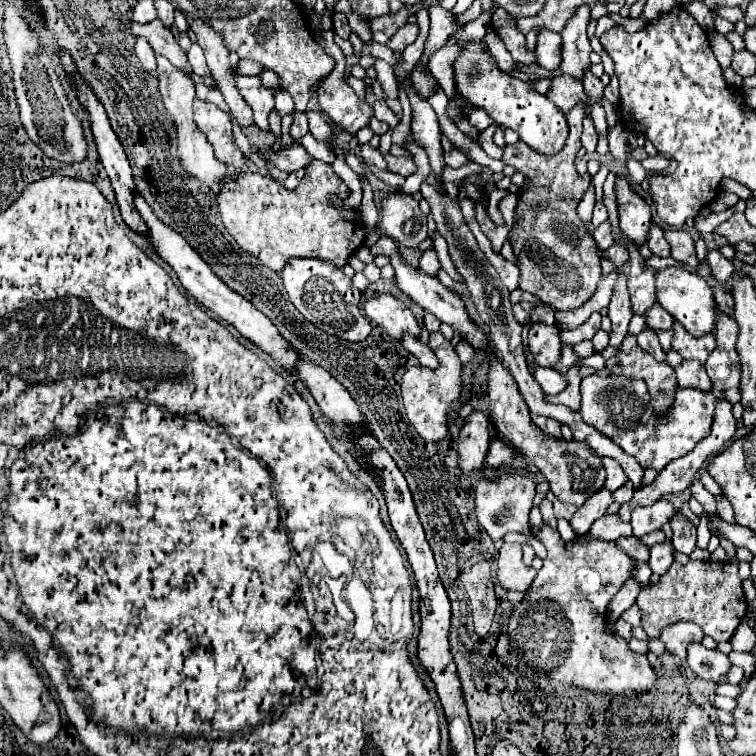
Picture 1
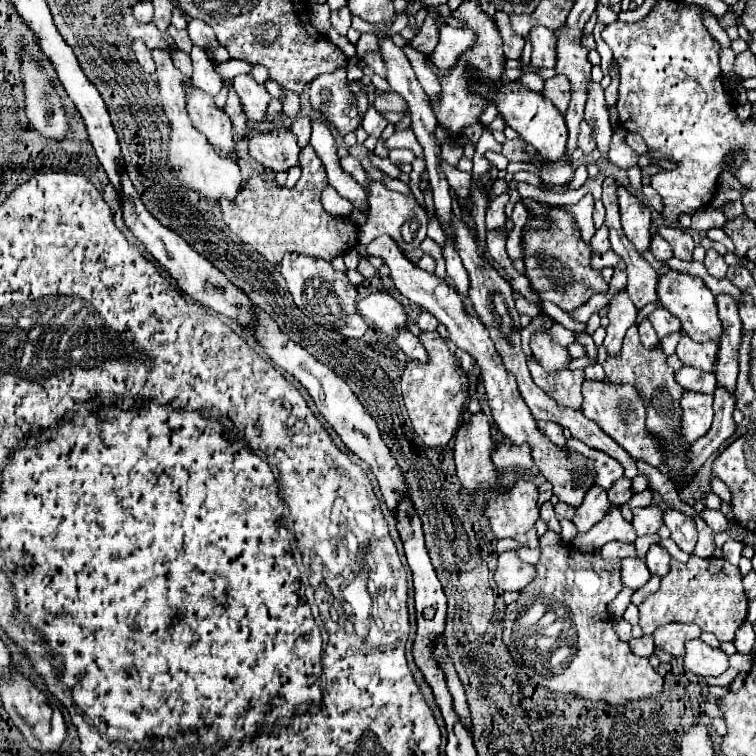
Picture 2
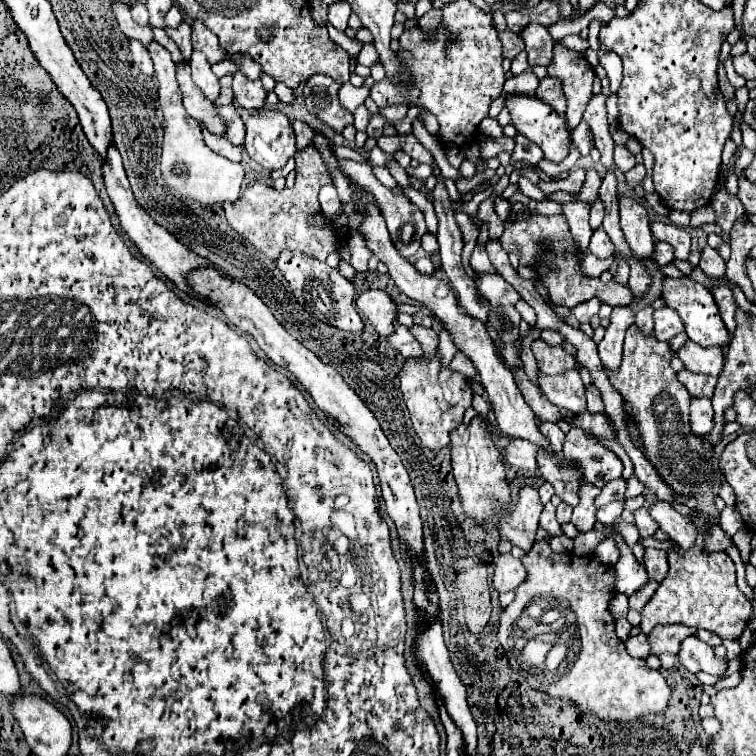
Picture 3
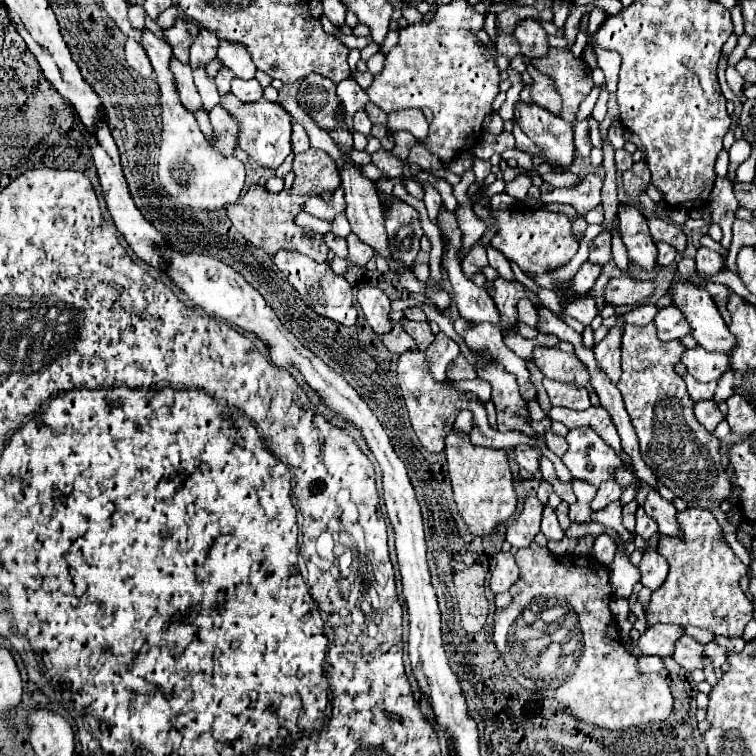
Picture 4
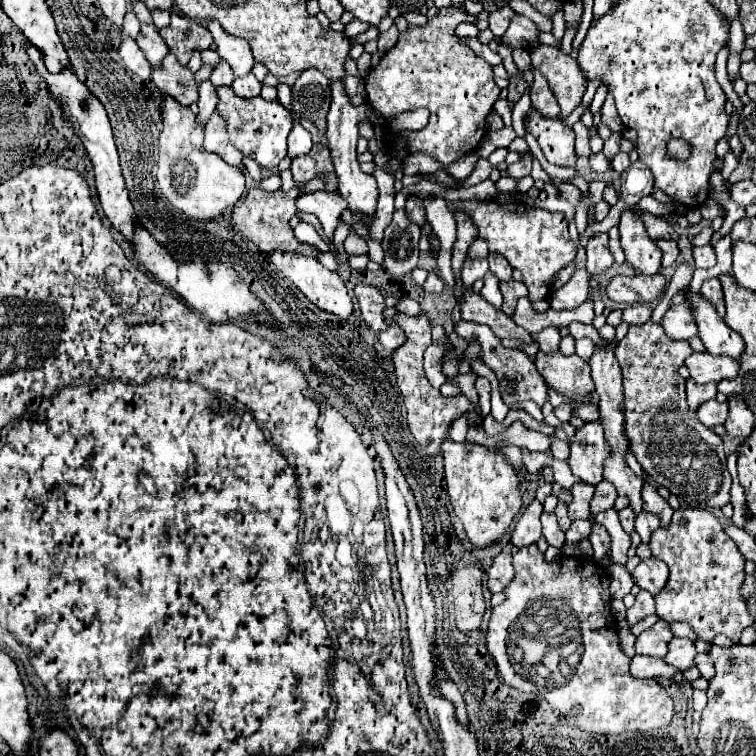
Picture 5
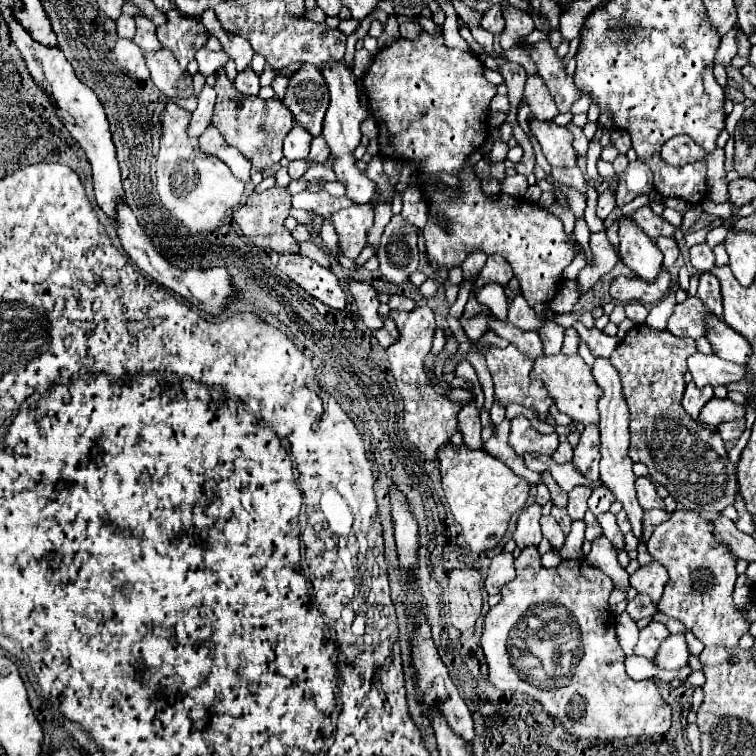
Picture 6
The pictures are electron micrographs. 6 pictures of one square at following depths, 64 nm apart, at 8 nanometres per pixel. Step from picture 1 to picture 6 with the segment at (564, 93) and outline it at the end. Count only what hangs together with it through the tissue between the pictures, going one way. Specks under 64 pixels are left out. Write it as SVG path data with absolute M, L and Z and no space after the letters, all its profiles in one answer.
M528 76L524 84L524 100L532 110L532 118L536 120L552 120L558 114L558 108L544 84L544 80L536 76Z

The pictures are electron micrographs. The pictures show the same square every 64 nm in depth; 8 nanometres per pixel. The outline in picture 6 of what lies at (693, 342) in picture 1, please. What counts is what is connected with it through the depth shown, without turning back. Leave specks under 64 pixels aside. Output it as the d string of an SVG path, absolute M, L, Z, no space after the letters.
M692 354L688 358L688 370L696 386L726 386L730 382L744 380L744 366L726 362L716 354Z

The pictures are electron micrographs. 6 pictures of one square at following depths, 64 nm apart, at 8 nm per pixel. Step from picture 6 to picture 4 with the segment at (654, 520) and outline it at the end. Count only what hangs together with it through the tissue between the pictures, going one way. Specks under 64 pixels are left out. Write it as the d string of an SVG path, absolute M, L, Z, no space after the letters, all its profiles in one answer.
M638 510L636 512L636 534L640 534L644 540L648 540L656 532L658 532L658 524L644 510Z

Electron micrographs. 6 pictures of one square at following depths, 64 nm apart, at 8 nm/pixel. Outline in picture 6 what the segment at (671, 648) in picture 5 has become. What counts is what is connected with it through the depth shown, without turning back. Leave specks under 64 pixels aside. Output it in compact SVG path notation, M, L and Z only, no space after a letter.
M670 634L656 652L656 658L652 660L662 670L680 670L688 662L688 646L686 640L680 638L680 634Z

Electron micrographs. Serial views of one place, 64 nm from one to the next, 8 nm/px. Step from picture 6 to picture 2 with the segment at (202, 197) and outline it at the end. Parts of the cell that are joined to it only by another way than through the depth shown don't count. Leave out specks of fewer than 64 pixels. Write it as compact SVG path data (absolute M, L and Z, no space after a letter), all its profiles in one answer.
M152 50L152 58L156 62L158 90L162 94L162 108L164 108L164 114L168 116L168 122L170 122L168 168L170 168L172 176L178 180L180 186L190 188L208 200L220 200L220 198L232 200L240 192L240 186L242 186L240 166L232 160L220 158L214 152L214 148L210 146L210 142L206 140L206 136L200 134L200 130L196 130L196 126L192 126L188 112L186 112L184 88L182 88L186 82L186 76L172 64L170 54L164 54L164 50Z

